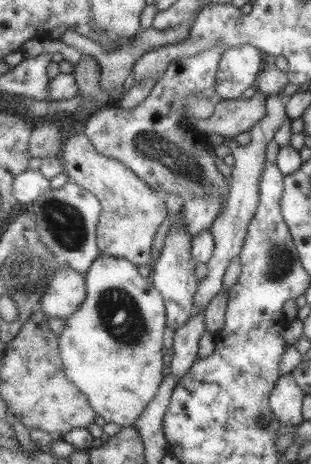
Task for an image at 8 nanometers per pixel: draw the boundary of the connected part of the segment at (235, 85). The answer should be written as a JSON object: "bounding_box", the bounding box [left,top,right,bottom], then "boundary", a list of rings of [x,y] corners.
{"bounding_box":[215,44,265,99],"boundary":[[[248,44],[235,45],[222,52],[215,75],[215,94],[217,99],[241,97],[241,94],[251,86],[254,86],[257,76],[261,73],[261,68],[265,62],[261,62],[263,53],[254,46]]]}

